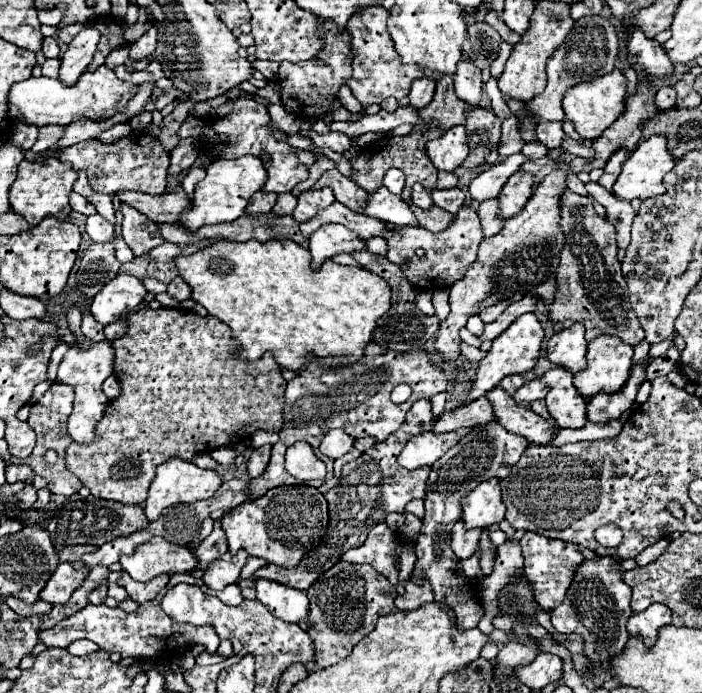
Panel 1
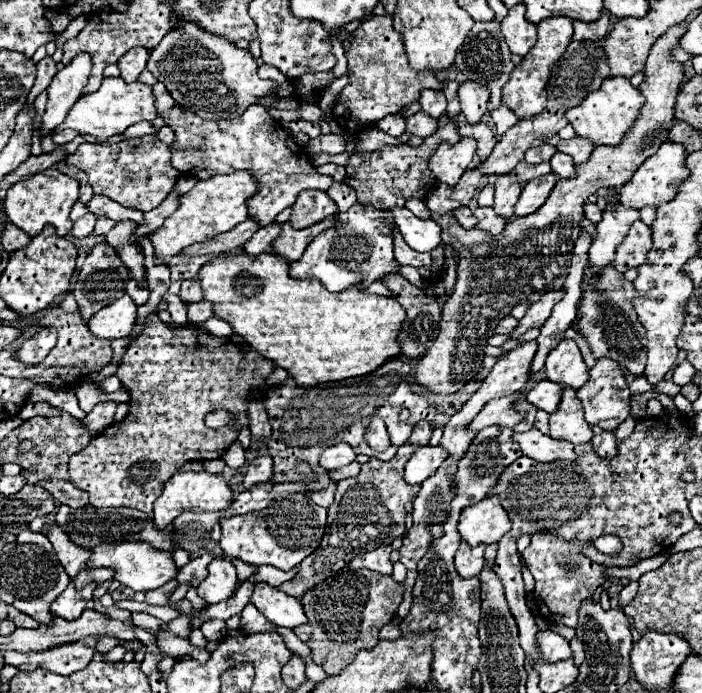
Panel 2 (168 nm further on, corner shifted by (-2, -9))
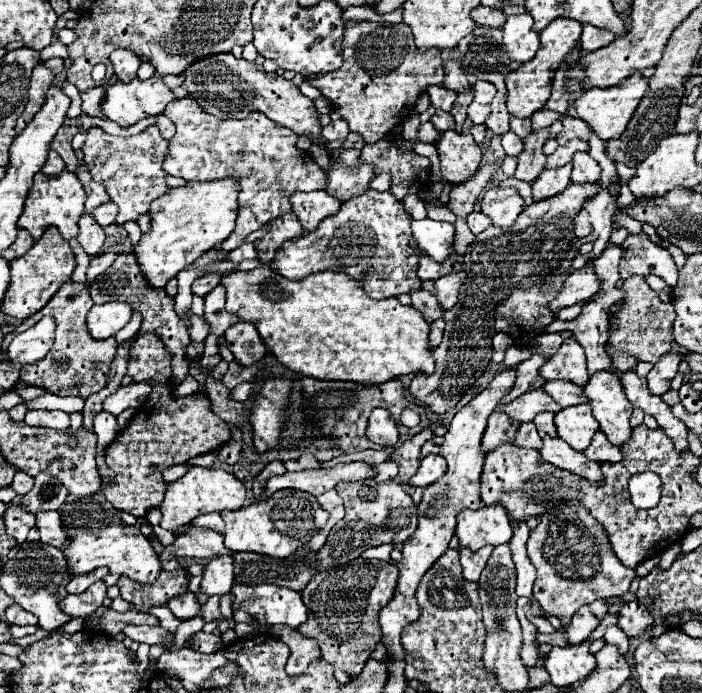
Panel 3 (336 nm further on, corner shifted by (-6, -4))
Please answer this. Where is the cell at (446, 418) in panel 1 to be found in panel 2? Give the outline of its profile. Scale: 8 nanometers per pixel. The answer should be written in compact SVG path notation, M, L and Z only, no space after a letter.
M518 393L510 395L510 397L500 397L500 399L488 401L488 405L484 405L484 411L480 411L476 415L476 419L470 423L468 429L480 431L480 429L490 427L490 425L514 427L516 423L520 423L524 419L524 415L518 413L514 407L516 399L518 399Z

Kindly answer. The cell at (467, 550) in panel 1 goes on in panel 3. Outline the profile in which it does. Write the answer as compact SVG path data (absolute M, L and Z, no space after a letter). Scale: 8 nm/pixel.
M484 546L476 552L468 550L468 548L462 548L460 550L460 564L462 564L462 570L464 570L464 578L466 580L478 580L480 578L480 572L484 570L490 554L492 554L494 546Z

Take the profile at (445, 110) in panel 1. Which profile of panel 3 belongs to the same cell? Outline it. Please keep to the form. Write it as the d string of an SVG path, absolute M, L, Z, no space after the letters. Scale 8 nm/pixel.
M446 62L444 64L444 74L446 74L444 84L442 84L444 88L448 88L448 90L452 90L456 94L470 90L470 82L468 82L460 62Z

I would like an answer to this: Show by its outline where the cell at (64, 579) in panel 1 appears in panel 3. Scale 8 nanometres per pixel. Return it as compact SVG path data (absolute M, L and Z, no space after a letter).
M96 582L94 586L96 586L96 594L92 592L92 588L88 588L82 594L68 594L60 602L60 608L72 618L88 618L90 614L96 612L96 608L102 606L102 600L106 598L104 582Z

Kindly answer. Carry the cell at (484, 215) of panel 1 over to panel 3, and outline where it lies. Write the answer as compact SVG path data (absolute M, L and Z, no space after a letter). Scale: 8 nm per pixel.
M548 128L532 132L530 136L524 138L524 150L518 156L518 168L514 178L524 182L532 182L538 178L546 162L546 156L542 154L542 144L546 142L546 138L548 138Z

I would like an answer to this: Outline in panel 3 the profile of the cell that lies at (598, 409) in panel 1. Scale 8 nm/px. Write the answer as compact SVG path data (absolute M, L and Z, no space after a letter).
M598 430L590 442L590 446L584 450L584 454L590 460L596 462L620 462L622 460L622 452L618 446L614 446L612 442L608 442L608 438L604 438L604 432Z

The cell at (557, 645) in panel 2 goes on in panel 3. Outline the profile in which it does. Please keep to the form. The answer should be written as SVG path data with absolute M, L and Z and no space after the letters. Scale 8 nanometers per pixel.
M582 606L574 616L572 616L572 622L568 626L562 628L568 644L580 644L584 642L590 632L598 626L598 620L594 618L594 614L588 610L588 606Z

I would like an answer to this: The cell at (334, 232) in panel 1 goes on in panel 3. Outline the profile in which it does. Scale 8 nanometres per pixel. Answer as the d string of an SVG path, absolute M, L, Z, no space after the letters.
M370 188L362 196L342 202L340 210L324 218L316 230L284 242L282 250L278 250L272 260L272 268L290 280L302 280L324 270L344 272L352 280L360 282L364 292L376 300L412 292L420 288L420 278L416 276L418 246L412 238L410 222L412 218L406 214L400 200L390 192Z

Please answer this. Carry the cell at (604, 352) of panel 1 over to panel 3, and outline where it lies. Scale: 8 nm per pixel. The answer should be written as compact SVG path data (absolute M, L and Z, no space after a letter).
M610 370L596 372L590 376L590 382L584 386L584 392L590 400L592 414L600 422L600 428L606 438L612 444L622 446L632 432L628 420L634 406L628 402L620 378Z

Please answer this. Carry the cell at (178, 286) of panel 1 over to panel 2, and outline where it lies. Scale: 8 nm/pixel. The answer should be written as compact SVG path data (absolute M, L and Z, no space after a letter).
M190 279L190 281L182 281L182 289L180 289L180 297L188 303L194 303L194 301L202 301L204 299L204 293L202 293L202 287L200 287L200 281L198 279Z

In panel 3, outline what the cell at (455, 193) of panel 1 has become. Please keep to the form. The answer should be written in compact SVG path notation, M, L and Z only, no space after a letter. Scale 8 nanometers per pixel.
M470 212L466 216L466 222L468 222L468 226L470 226L470 230L474 234L480 234L482 230L486 230L492 224L492 220L486 214L482 214L482 212Z

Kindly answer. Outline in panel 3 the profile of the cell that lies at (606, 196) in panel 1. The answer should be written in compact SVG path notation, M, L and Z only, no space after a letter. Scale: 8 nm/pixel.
M644 232L628 234L622 244L622 260L620 260L620 276L622 280L632 274L656 274L666 280L668 286L676 286L678 268L666 248L654 244Z

